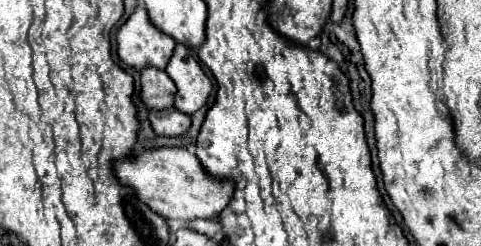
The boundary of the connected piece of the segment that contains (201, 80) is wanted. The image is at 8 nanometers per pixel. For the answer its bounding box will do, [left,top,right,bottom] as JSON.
[165,45,213,115]

